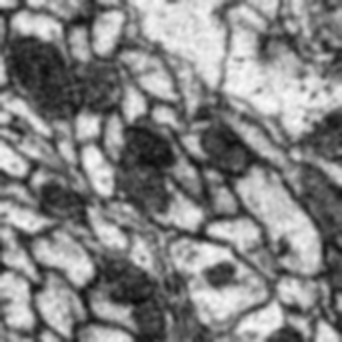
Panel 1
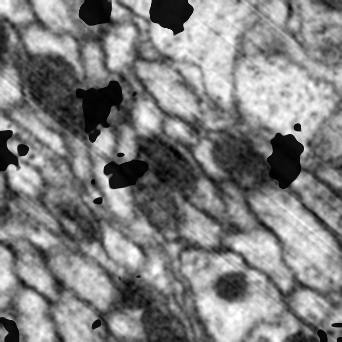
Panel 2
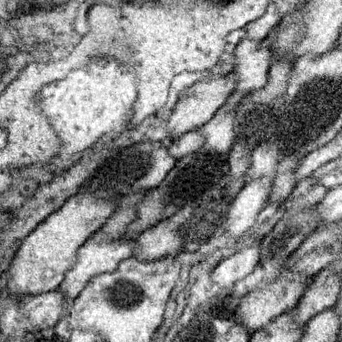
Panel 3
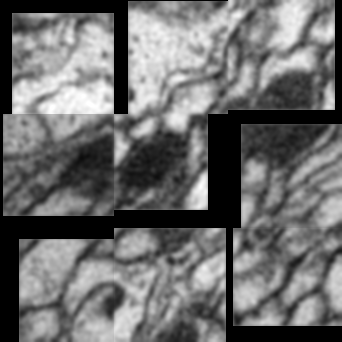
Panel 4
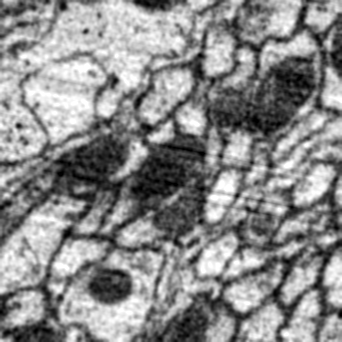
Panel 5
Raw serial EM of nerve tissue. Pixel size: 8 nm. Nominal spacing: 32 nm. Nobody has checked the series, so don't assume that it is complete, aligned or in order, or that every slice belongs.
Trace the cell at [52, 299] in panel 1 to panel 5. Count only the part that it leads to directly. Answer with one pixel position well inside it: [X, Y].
[257, 339]

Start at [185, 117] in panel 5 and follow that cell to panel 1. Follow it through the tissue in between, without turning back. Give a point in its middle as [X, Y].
[134, 106]

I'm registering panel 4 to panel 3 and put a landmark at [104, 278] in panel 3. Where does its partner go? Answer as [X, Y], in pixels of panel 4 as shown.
[106, 289]

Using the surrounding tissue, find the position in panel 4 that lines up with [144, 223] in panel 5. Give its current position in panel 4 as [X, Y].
[138, 237]

